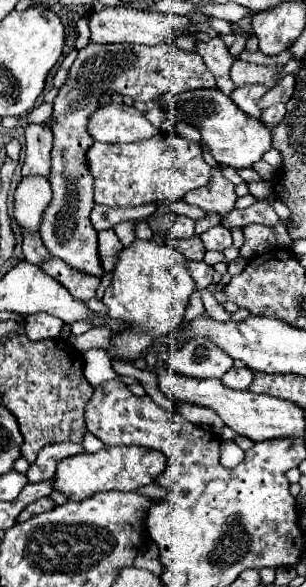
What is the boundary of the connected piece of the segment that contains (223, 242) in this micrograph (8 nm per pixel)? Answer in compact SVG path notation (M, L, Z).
M215 225L201 235L201 241L207 251L225 251L231 247L231 231L223 225Z

